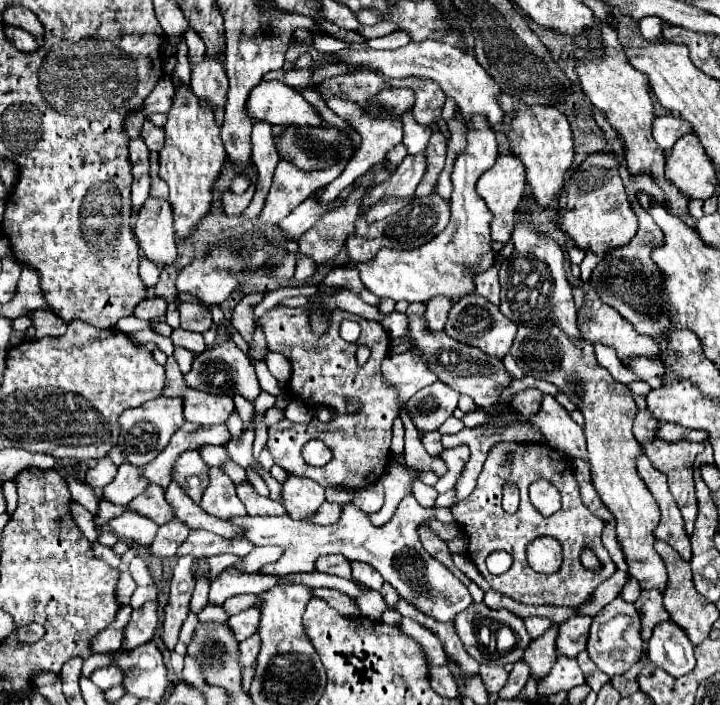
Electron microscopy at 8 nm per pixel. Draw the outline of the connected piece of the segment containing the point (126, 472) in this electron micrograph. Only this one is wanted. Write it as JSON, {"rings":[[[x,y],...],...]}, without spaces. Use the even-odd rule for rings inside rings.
{"rings":[[[123,463],[119,465],[115,479],[107,487],[103,487],[101,499],[107,499],[109,503],[115,505],[127,505],[131,499],[143,493],[145,487],[147,487],[147,479],[143,477],[141,469],[131,463]]]}

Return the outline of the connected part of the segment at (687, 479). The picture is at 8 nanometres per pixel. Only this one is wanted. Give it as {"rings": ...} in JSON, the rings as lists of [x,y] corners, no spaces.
{"rings":[[[655,439],[651,445],[643,445],[651,463],[669,477],[669,489],[679,505],[679,511],[685,519],[687,535],[695,527],[697,519],[697,497],[693,489],[693,461],[695,455],[703,451],[701,443],[677,441],[667,443],[663,439]]]}

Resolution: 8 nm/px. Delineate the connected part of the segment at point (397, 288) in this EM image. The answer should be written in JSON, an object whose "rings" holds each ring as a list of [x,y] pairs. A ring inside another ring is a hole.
{"rings":[[[475,115],[471,121],[473,129],[467,131],[467,149],[457,157],[451,181],[453,181],[453,195],[451,195],[451,221],[443,233],[435,239],[425,243],[417,249],[379,249],[373,259],[352,263],[347,266],[359,269],[363,285],[375,293],[377,297],[389,297],[393,301],[421,301],[427,303],[435,295],[445,295],[451,301],[459,301],[463,295],[469,295],[475,285],[471,273],[485,271],[495,263],[495,253],[491,249],[489,237],[489,223],[491,211],[483,199],[475,193],[477,179],[495,165],[499,155],[495,135],[487,127],[487,121],[481,115]]]}

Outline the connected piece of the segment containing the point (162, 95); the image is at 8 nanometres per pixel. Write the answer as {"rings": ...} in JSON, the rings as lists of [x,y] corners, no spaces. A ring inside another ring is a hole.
{"rings":[[[163,75],[159,79],[159,83],[155,85],[155,89],[151,91],[151,97],[145,99],[145,105],[140,111],[144,116],[150,116],[157,113],[169,113],[173,107],[173,95],[175,95],[175,87],[171,83],[169,75]]]}

